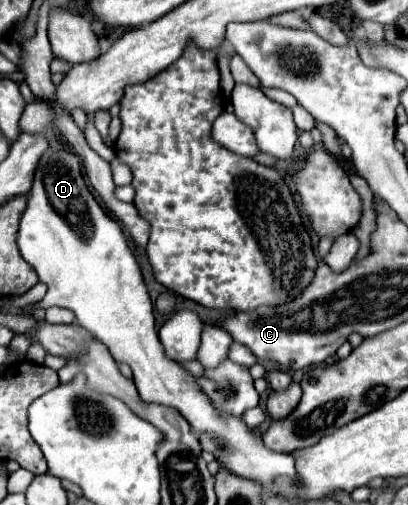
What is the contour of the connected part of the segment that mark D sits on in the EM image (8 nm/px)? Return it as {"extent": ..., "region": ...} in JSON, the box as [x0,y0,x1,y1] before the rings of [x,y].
{"extent":[18,144,298,488],"region":[[[52,144],[44,158],[38,164],[32,192],[28,194],[28,208],[22,214],[20,230],[18,230],[18,248],[24,256],[24,260],[36,270],[40,282],[48,286],[48,292],[44,300],[40,302],[42,308],[60,306],[68,308],[76,314],[76,320],[84,330],[88,330],[92,336],[96,336],[112,354],[116,362],[126,362],[134,372],[134,384],[140,392],[140,398],[144,402],[154,402],[160,406],[170,406],[178,410],[196,432],[202,450],[212,452],[214,458],[232,474],[254,480],[260,486],[268,488],[276,482],[276,478],[298,478],[294,468],[294,456],[282,454],[270,450],[260,434],[254,434],[254,428],[250,428],[242,418],[224,414],[222,410],[216,410],[210,398],[204,394],[204,390],[198,386],[196,378],[178,362],[170,360],[164,354],[164,348],[158,340],[156,332],[156,320],[152,312],[152,302],[146,290],[146,284],[142,280],[140,266],[128,246],[128,238],[120,226],[118,220],[110,218],[102,206],[96,202],[96,198],[90,194],[82,172],[80,172],[80,160],[76,154],[66,154],[58,144]]]}

